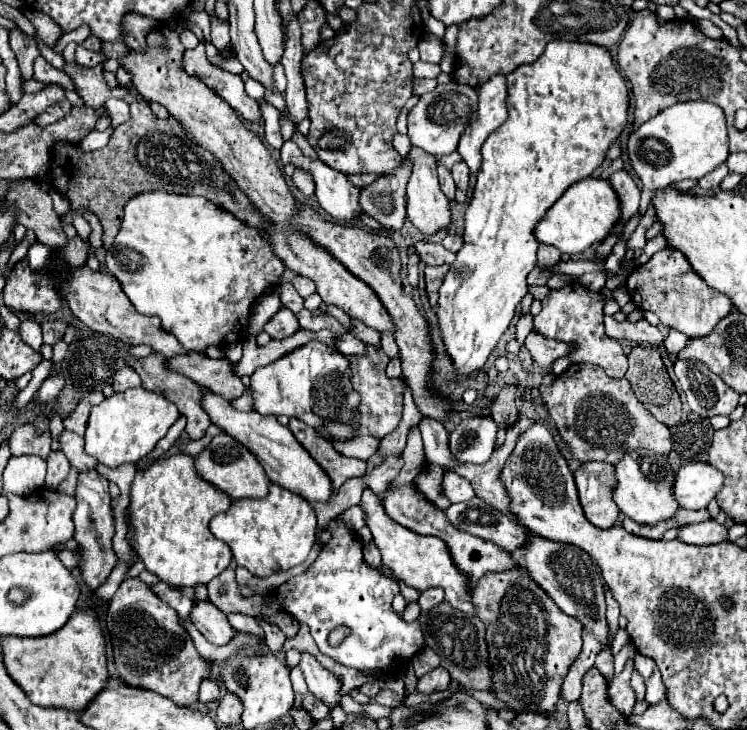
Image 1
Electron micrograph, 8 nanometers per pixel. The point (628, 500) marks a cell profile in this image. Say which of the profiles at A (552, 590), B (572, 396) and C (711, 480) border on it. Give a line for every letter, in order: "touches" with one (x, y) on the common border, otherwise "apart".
A: apart
B: touches (642, 448)
C: touches (673, 492)

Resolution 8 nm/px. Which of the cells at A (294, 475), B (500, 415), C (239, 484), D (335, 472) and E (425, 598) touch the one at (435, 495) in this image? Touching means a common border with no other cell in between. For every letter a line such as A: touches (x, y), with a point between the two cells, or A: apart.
A: apart
B: apart
C: apart
D: apart
E: apart

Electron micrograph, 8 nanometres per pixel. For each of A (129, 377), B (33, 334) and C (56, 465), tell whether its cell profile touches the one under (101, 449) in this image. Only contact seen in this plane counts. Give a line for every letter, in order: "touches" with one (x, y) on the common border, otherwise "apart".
A: touches (128, 389)
B: apart
C: apart

